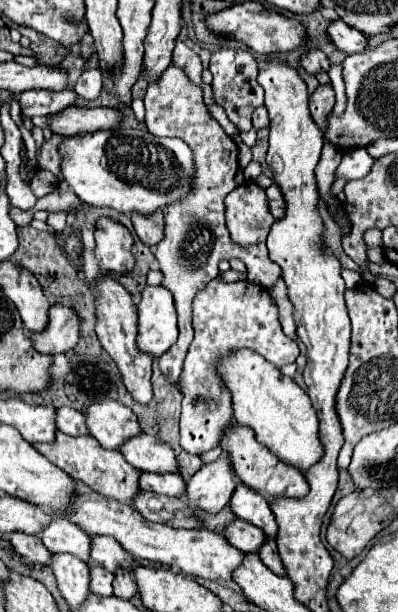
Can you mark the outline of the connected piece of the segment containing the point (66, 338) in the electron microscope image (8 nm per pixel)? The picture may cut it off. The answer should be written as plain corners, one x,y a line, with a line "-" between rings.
53,305
47,329
43,333
33,333
31,339
39,353
55,355
71,351
79,343
79,317
75,317
75,309

